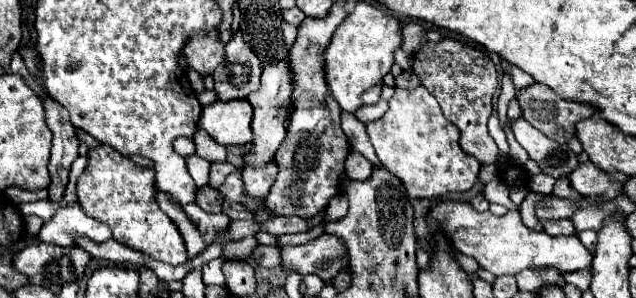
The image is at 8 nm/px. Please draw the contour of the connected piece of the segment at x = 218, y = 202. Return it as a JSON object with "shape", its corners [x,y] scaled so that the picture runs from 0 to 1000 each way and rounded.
{"shape":[[[316,628],[316,634],[310,641],[310,654],[313,654],[310,681],[313,681],[322,708],[329,708],[330,715],[349,711],[351,661],[347,661],[347,648],[344,648],[341,634],[335,634],[335,628]]]}

